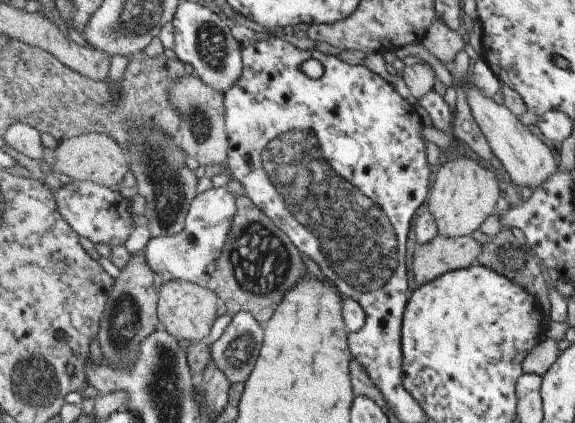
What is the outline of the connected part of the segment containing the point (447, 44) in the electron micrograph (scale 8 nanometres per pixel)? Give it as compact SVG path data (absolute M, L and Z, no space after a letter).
M438 19L430 26L422 43L448 68L465 48L461 32L453 31L443 20Z

